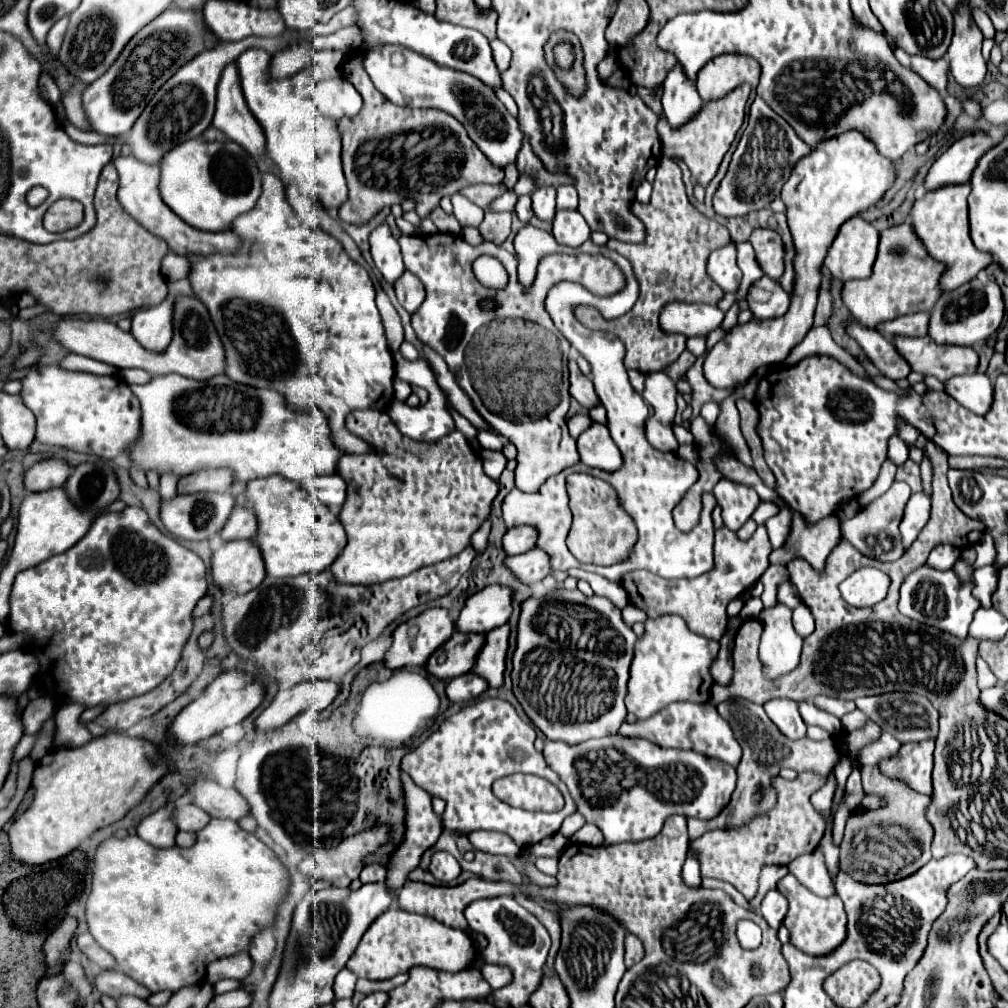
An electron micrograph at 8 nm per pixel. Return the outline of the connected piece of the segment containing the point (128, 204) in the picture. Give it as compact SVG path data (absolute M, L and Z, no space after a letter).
M116 156L114 158L114 166L118 170L120 176L120 188L118 188L118 200L124 206L124 210L136 218L144 228L152 230L152 234L164 238L170 246L172 252L186 256L188 252L196 252L196 254L216 254L216 252L234 252L242 242L238 240L238 236L234 232L228 230L220 232L220 234L208 234L202 230L194 230L192 226L188 226L182 218L178 218L160 198L158 194L158 178L160 178L160 170L158 164L146 164L136 160L134 156Z

